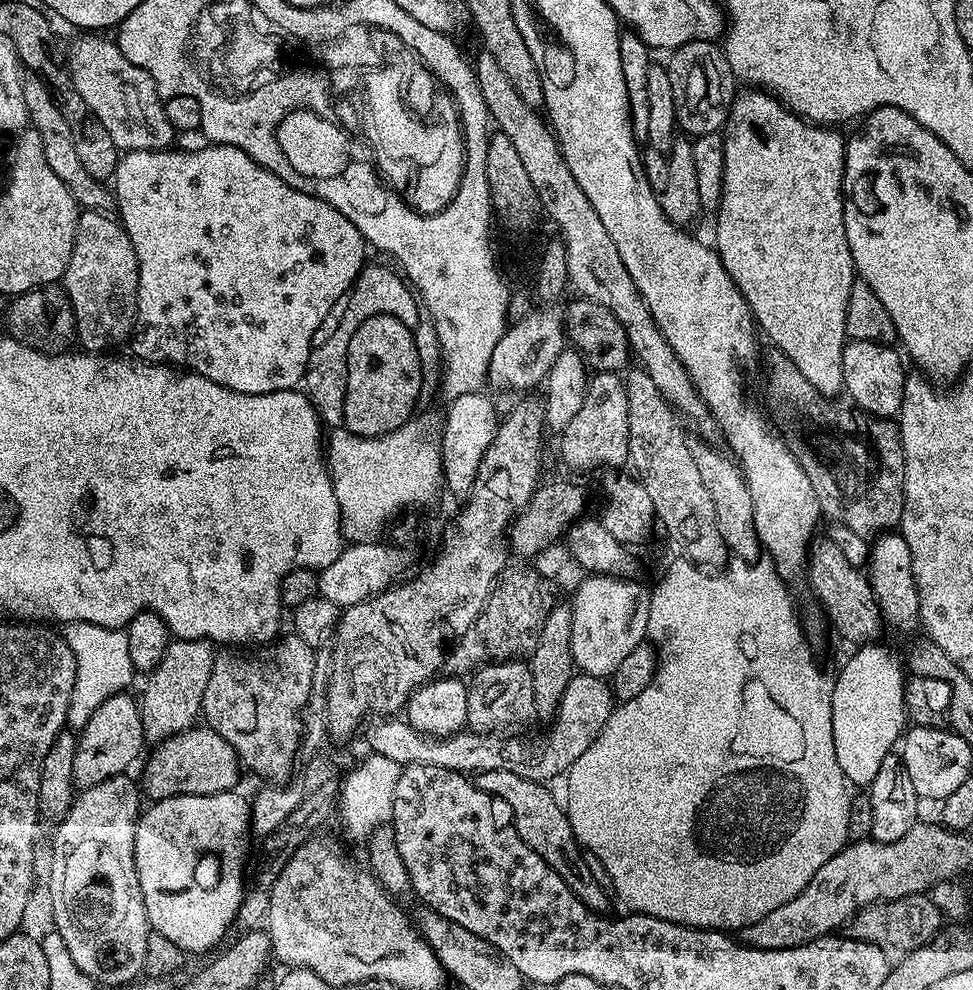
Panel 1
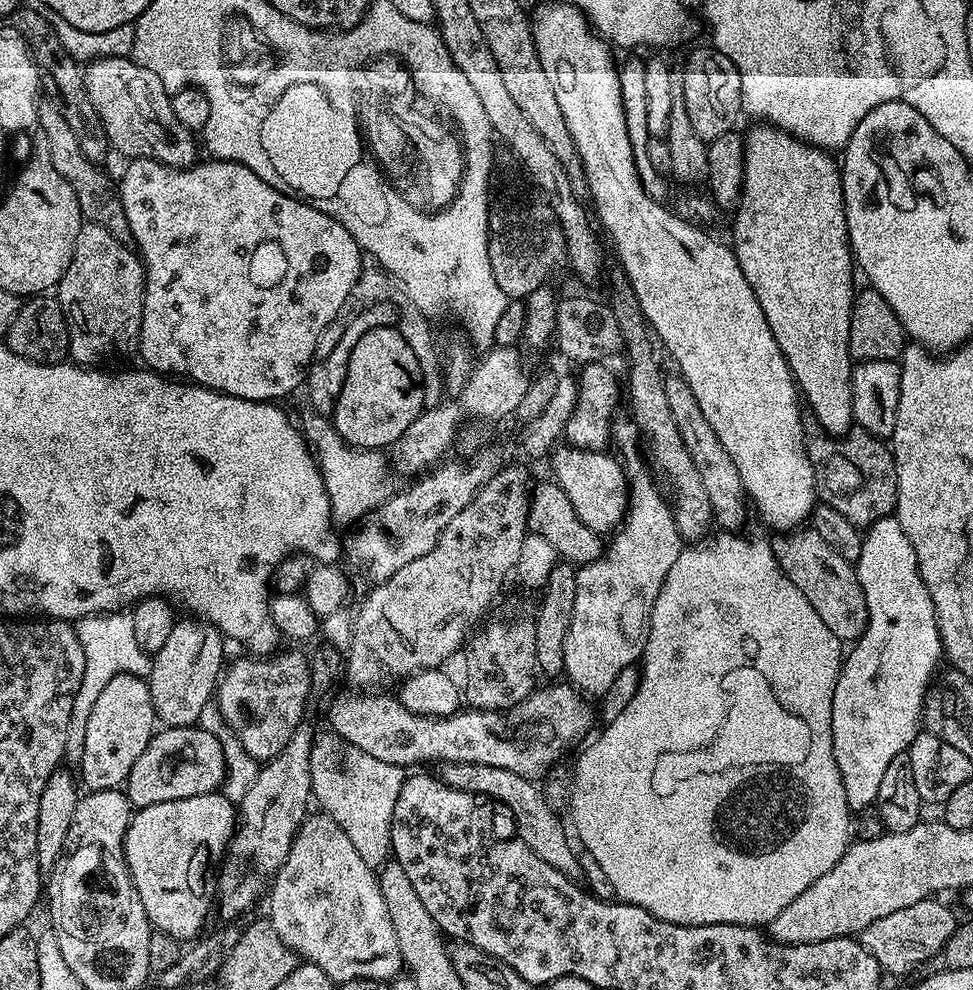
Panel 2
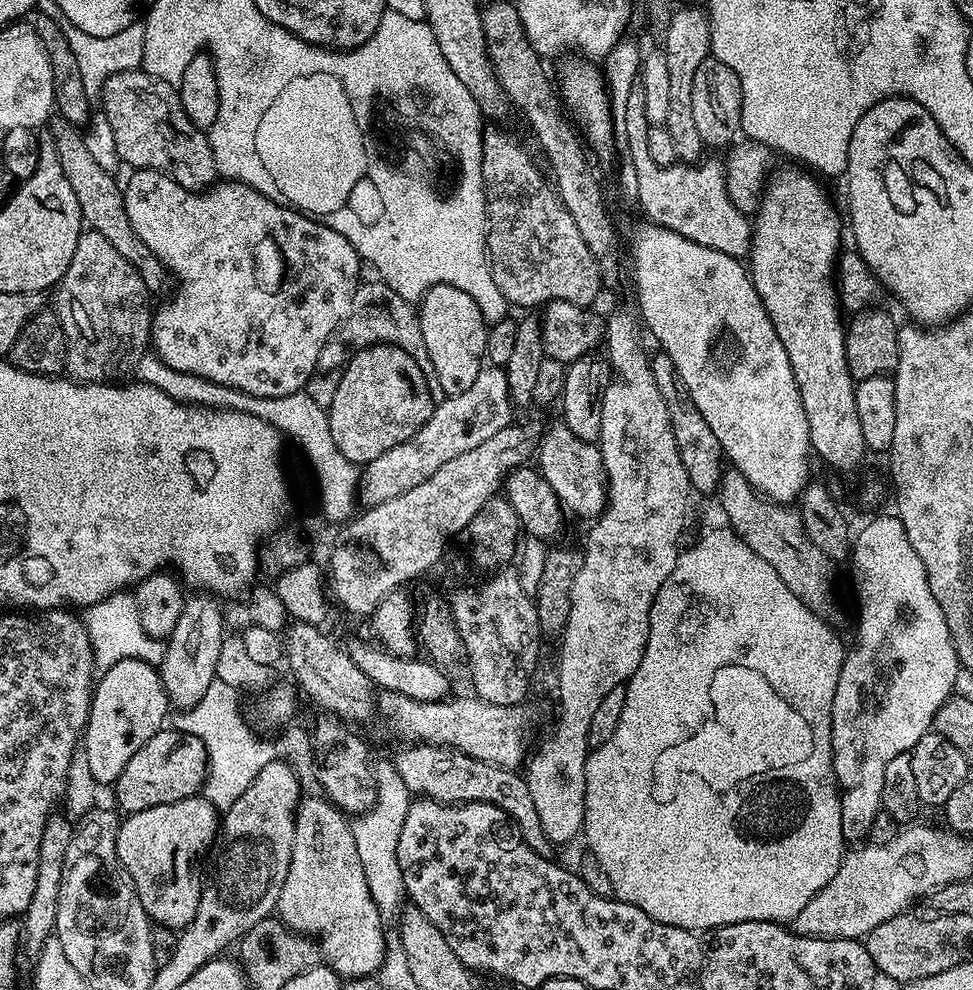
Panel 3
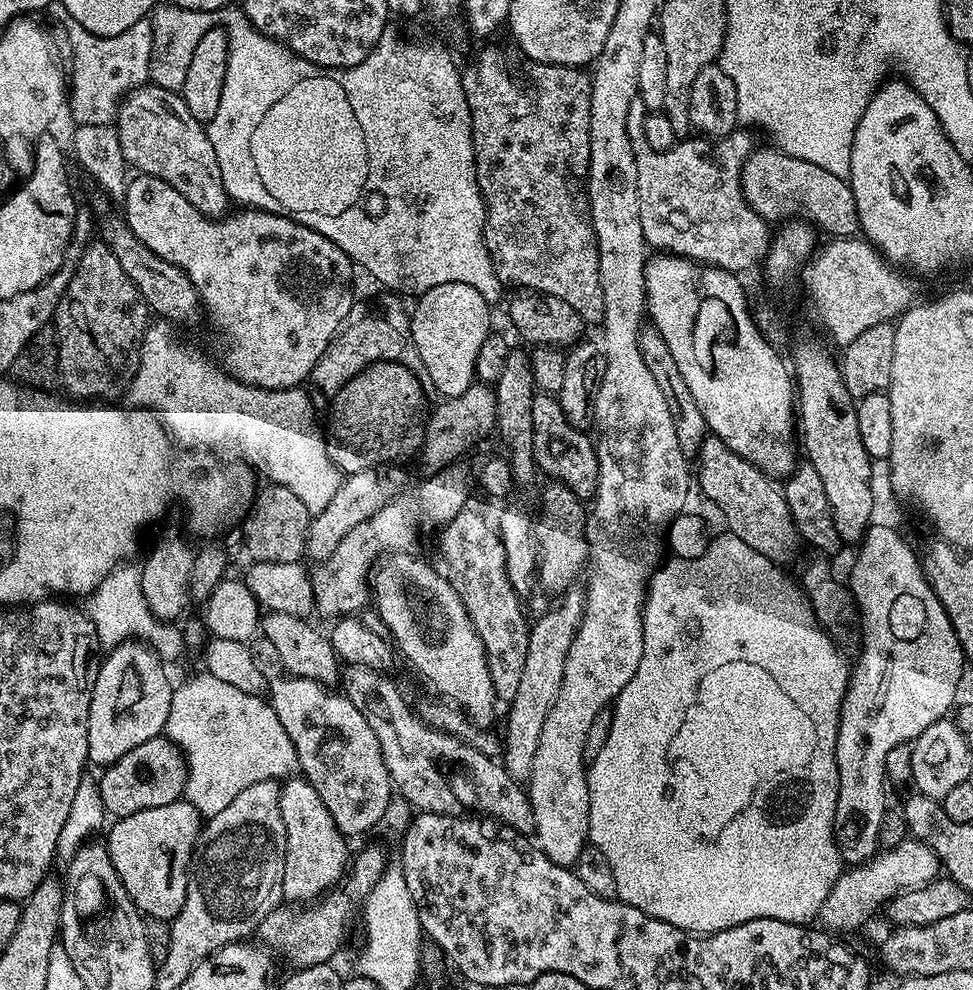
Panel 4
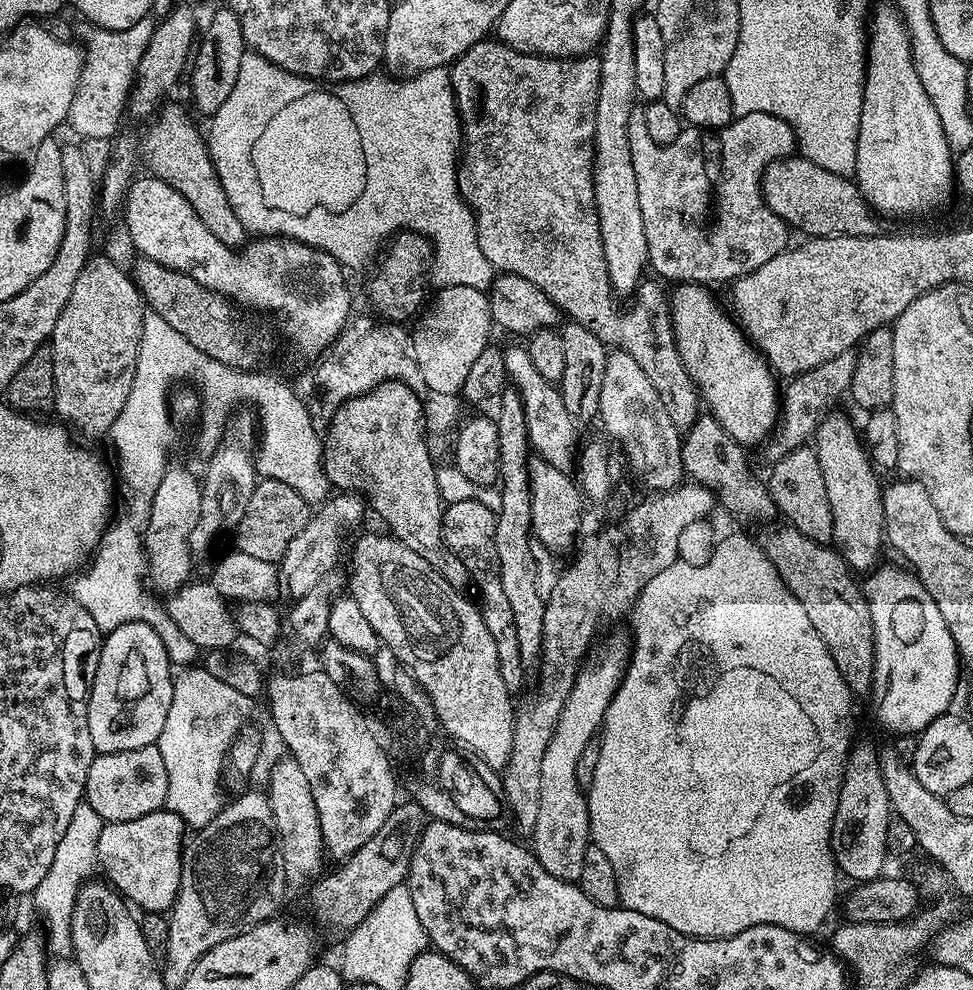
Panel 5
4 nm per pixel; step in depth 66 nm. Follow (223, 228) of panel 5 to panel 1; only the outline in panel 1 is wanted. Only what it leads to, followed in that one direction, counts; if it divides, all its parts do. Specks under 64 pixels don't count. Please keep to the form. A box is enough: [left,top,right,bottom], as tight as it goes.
[66,34,166,153]

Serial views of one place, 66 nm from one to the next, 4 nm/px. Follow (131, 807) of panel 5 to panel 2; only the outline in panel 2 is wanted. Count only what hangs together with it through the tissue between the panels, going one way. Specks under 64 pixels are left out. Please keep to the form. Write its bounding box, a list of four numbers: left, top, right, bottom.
[126,726,227,809]

